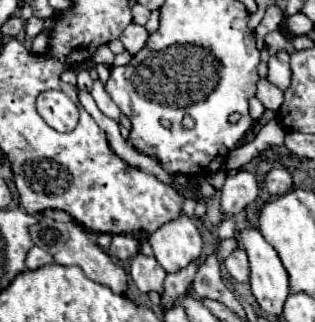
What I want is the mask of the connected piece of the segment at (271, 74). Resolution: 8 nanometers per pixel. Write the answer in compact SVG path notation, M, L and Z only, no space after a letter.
M278 51L268 59L268 81L282 91L290 87L290 65L288 65L288 51Z

